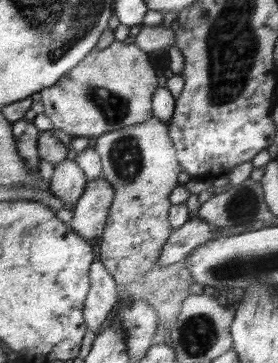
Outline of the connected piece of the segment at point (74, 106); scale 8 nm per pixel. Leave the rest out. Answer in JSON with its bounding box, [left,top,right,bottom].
[41,42,160,137]

